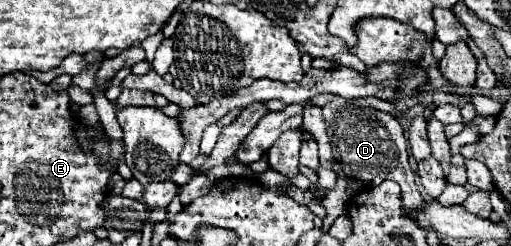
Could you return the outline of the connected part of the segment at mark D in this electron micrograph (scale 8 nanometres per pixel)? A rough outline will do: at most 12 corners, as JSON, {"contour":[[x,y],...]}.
{"contour":[[338,97],[322,107],[344,173],[402,187],[408,213],[426,201],[392,113]]}

